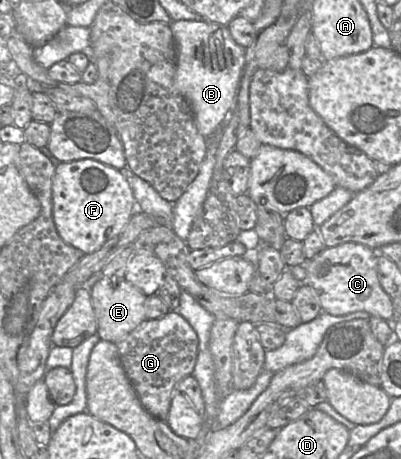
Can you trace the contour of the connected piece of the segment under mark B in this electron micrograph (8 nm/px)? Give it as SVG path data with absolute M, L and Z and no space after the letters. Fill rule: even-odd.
M206 20L170 23L177 53L175 85L188 101L199 133L214 135L228 119L246 62L246 48L233 39L228 26Z

